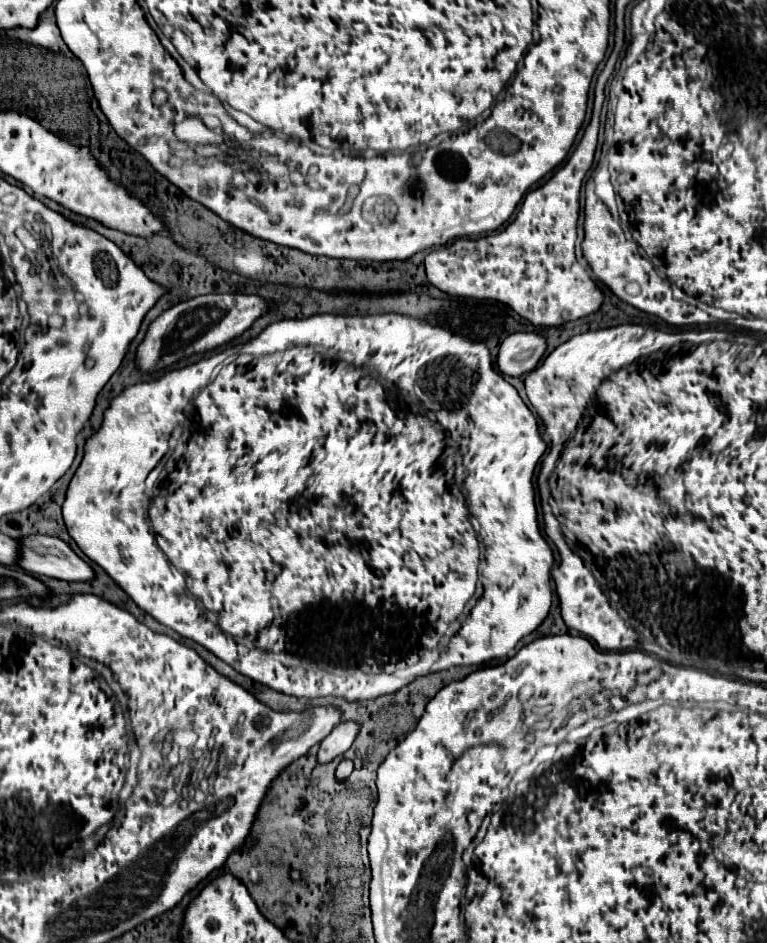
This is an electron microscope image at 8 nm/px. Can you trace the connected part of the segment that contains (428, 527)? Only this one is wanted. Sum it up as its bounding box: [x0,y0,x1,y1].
[62,314,554,702]

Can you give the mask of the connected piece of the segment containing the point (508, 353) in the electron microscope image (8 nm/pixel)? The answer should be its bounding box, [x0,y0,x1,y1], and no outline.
[496,332,546,376]

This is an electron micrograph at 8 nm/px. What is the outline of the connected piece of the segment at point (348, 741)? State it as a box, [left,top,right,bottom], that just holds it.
[318,720,360,762]

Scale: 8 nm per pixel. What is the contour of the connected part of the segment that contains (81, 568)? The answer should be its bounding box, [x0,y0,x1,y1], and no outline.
[18,536,94,582]

